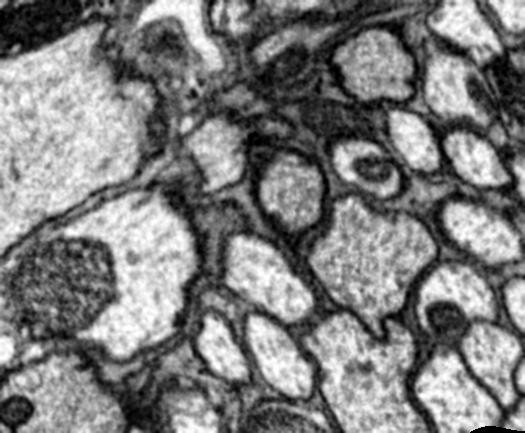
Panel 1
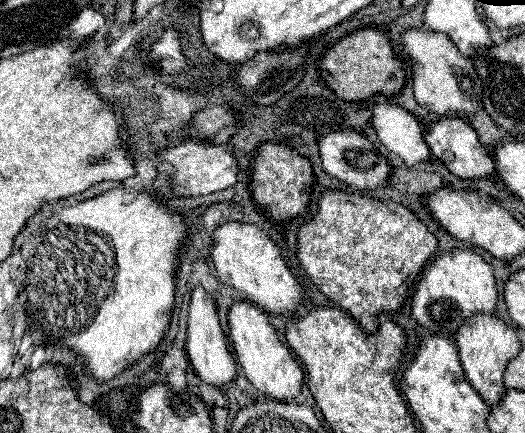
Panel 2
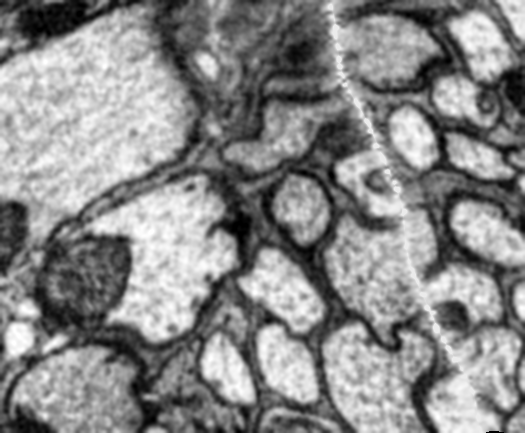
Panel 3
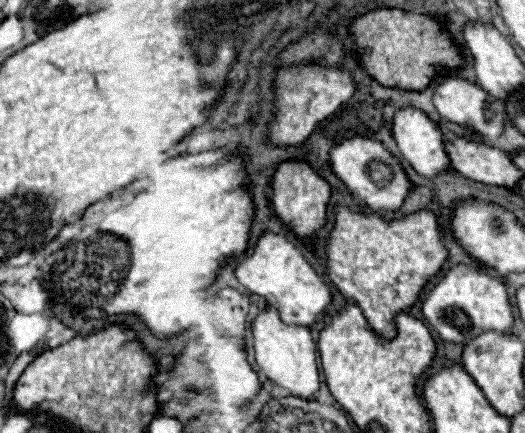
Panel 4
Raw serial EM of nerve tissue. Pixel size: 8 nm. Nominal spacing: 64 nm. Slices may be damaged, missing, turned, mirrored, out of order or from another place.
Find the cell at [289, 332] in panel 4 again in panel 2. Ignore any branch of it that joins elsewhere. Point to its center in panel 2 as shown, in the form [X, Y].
[269, 364]

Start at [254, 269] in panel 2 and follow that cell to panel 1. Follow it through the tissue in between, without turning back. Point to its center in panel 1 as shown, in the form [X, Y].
[254, 271]

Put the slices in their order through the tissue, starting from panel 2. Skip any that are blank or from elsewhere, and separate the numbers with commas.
2, 1, 3, 4

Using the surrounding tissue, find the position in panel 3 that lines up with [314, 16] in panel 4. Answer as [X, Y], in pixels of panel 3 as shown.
[321, 30]

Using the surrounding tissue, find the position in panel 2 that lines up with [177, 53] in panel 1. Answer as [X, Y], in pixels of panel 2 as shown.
[174, 65]

